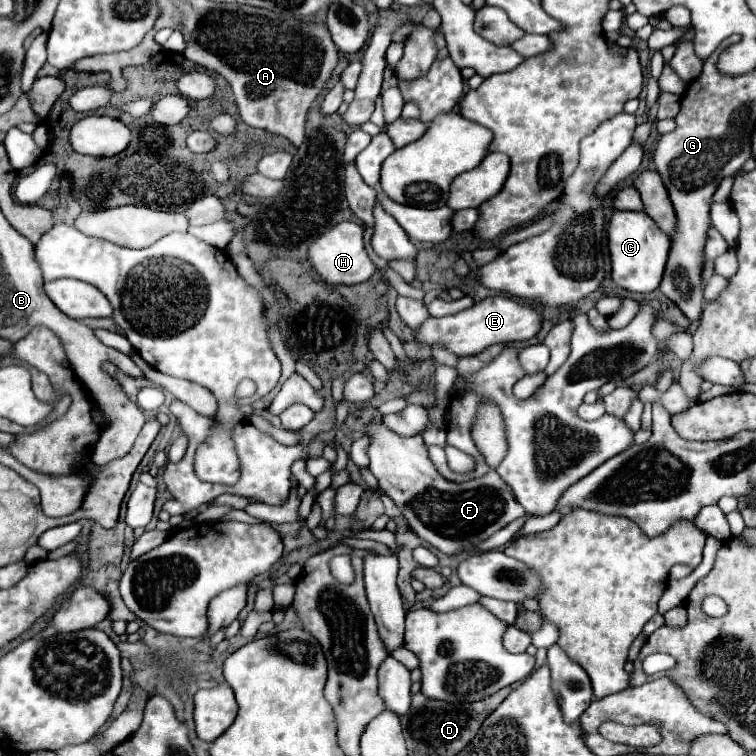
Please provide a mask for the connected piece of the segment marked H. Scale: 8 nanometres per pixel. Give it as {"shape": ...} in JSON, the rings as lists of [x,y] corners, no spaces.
{"shape":[[[342,221],[322,235],[318,235],[310,247],[308,247],[308,261],[314,267],[314,271],[320,275],[320,279],[328,285],[356,285],[362,281],[368,281],[372,273],[376,271],[376,265],[366,255],[364,243],[362,243],[364,227],[354,221]]]}

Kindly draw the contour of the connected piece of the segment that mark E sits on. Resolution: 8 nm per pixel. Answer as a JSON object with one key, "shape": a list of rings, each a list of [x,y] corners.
{"shape":[[[494,295],[486,297],[480,303],[474,303],[472,307],[446,315],[446,317],[430,317],[418,331],[416,337],[418,341],[432,345],[432,343],[442,343],[448,351],[454,355],[476,355],[484,351],[486,347],[494,343],[512,343],[512,341],[528,341],[532,339],[542,327],[542,313],[532,309],[526,303],[514,301],[508,295]]]}

